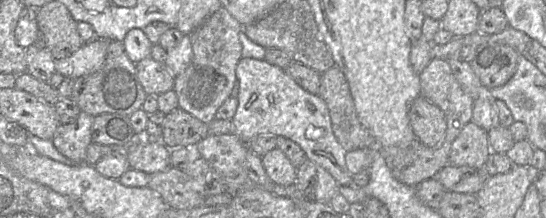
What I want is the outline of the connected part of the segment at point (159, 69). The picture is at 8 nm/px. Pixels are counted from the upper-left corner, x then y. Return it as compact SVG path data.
M148 57L135 65L138 79L147 95L159 96L174 88L175 76L165 63Z

